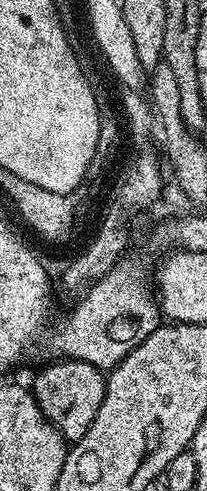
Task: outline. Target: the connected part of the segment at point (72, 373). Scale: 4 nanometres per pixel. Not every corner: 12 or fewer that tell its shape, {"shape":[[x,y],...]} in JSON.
{"shape":[[61,359],[34,377],[46,421],[66,441],[87,433],[107,375]]}

